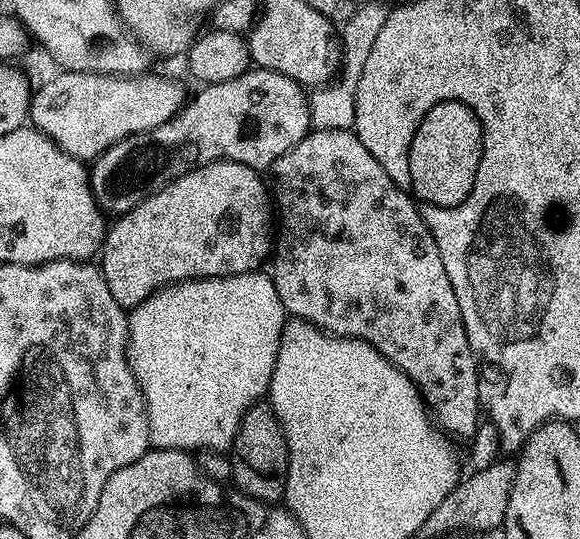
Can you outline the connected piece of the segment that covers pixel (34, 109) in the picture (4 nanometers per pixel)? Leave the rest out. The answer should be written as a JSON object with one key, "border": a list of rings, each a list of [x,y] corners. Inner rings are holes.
{"border":[[[59,71],[42,89],[30,97],[29,123],[45,134],[60,150],[83,162],[97,160],[99,154],[132,134],[164,126],[188,99],[174,80],[166,76],[110,75],[100,72]]]}

